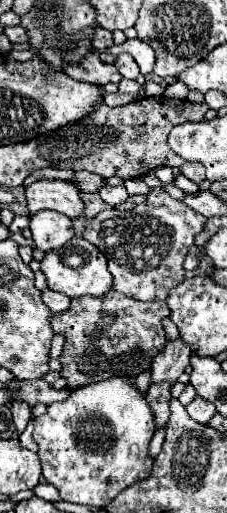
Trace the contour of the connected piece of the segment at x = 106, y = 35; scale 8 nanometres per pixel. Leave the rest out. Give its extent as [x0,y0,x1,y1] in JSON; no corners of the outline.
[91,28,115,50]

